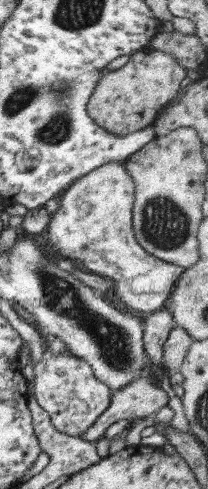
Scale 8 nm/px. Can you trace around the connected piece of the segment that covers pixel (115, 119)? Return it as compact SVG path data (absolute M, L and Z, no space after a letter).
M146 47L130 56L130 61L114 72L105 74L95 86L87 104L87 113L98 126L110 133L126 136L155 122L159 113L179 94L186 78L186 68L180 66L169 52Z

